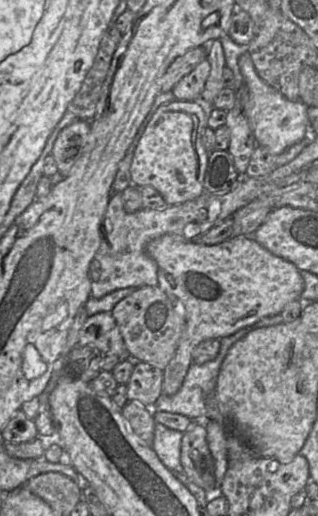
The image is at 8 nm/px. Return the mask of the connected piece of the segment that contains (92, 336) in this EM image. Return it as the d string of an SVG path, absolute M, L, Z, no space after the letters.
M111 312L88 316L80 330L77 346L86 345L94 347L101 355L116 355L121 360L130 357Z

